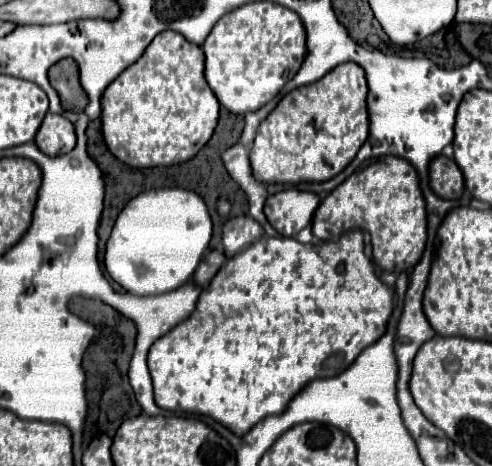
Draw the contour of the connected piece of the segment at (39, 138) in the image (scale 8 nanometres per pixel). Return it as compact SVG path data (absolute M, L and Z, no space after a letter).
M49 112L35 136L35 144L39 146L41 152L45 152L49 156L67 154L77 144L75 126L65 116Z

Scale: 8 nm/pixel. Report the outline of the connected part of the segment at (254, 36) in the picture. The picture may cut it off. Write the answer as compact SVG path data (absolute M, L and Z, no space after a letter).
M249 2L231 14L223 16L203 44L205 52L205 78L215 92L221 106L235 114L255 112L267 104L301 68L307 48L305 48L305 26L293 10L275 2Z

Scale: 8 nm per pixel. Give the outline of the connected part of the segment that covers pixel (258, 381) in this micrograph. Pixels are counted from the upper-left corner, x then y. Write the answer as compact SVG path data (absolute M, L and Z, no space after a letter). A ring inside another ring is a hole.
M361 230L347 232L337 242L321 242L321 244L301 244L295 238L283 238L283 236L271 238L271 236L263 236L255 244L251 244L245 250L237 252L235 256L227 258L223 268L217 272L215 280L211 280L211 284L207 288L203 288L203 292L201 292L201 296L197 300L195 312L185 322L177 324L171 332L161 336L151 346L149 356L147 356L147 364L149 364L151 378L153 378L155 402L157 402L159 408L165 408L165 410L183 410L183 412L195 412L195 414L211 416L217 422L221 422L223 426L227 426L229 430L233 430L235 434L243 436L245 432L249 432L265 416L285 412L289 402L311 380L325 378L329 374L339 374L345 366L349 366L359 356L359 352L365 346L375 344L383 336L383 332L387 330L387 322L391 318L391 312L393 312L393 288L383 284L375 276L375 266L365 256L365 252L363 252L363 232ZM329 356L339 356L343 360L337 370L327 370L327 358Z

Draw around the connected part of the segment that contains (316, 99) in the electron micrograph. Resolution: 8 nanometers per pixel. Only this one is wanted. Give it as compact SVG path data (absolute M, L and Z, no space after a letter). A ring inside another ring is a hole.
M355 62L327 72L319 82L301 86L277 104L263 120L251 148L251 168L259 182L325 182L355 158L369 136L367 76Z

